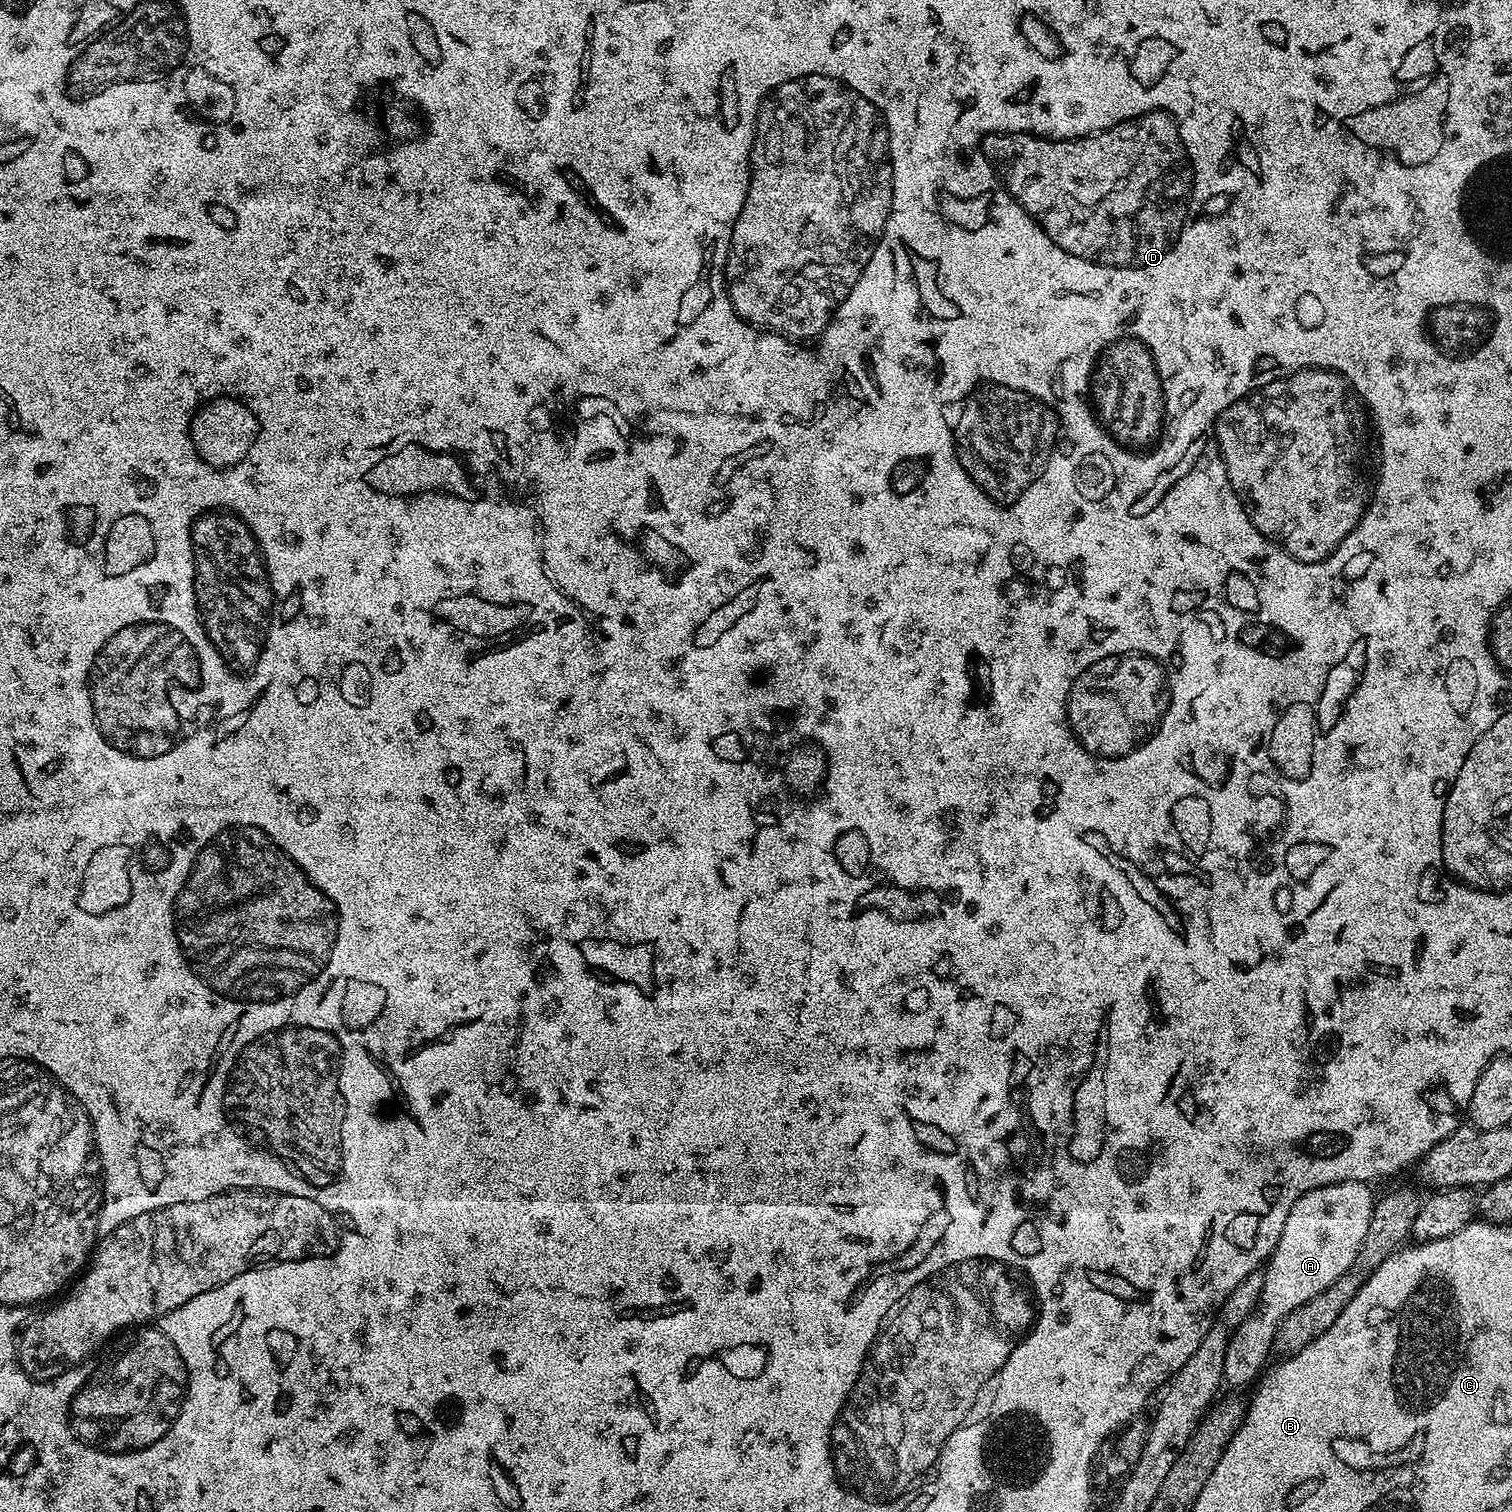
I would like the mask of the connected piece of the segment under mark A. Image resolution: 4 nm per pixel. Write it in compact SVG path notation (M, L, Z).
M1343 1180L1301 1193L1291 1207L1276 1248L1264 1268L1263 1290L1255 1312L1233 1331L1223 1359L1225 1383L1236 1388L1255 1383L1272 1354L1275 1334L1292 1311L1325 1292L1351 1268L1370 1224L1375 1203L1365 1181Z

